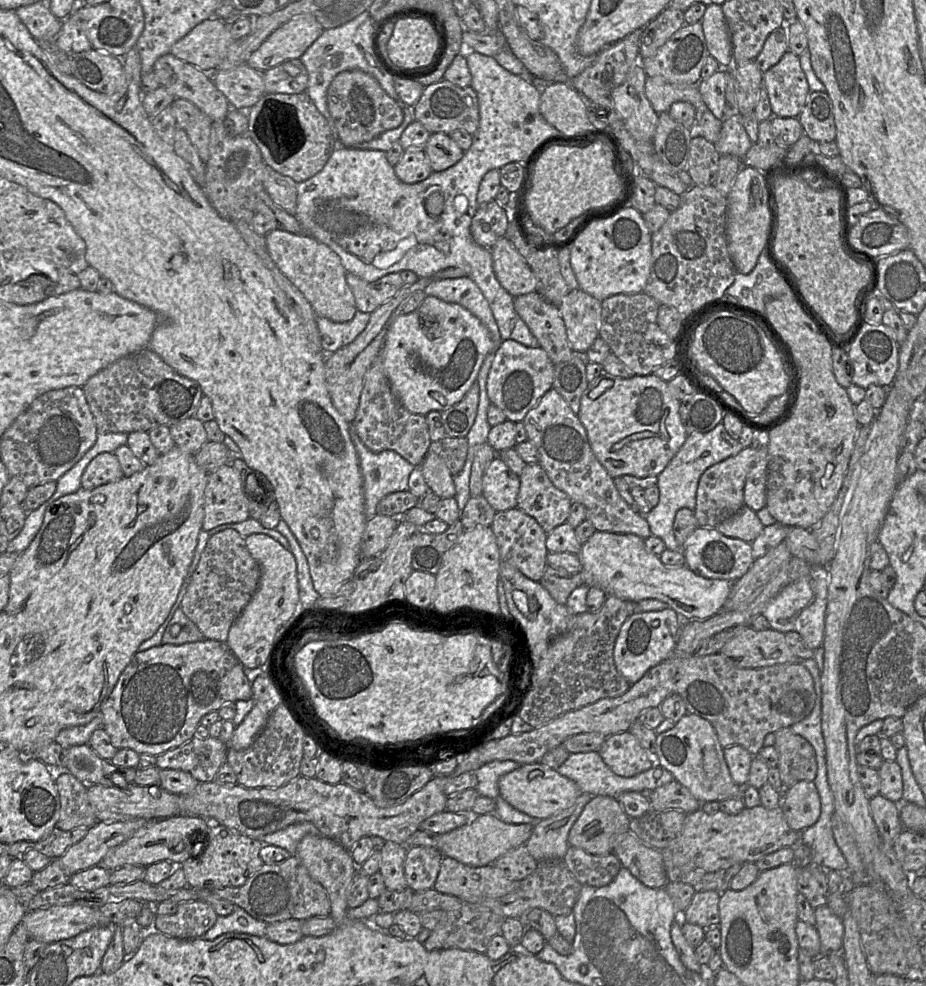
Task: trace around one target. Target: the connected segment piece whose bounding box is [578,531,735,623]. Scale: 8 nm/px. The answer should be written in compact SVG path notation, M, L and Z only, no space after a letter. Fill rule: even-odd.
M596 531L582 545L578 558L584 585L601 588L607 594L633 603L644 599L660 600L682 617L682 623L706 620L720 612L735 582L705 578L687 566L667 567L659 556L646 550L644 539L634 534Z

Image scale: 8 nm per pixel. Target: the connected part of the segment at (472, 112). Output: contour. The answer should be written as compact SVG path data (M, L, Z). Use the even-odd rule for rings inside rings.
M445 79L424 87L422 95L413 107L415 120L431 133L450 134L455 130L466 130L473 135L479 125L479 105L475 90L471 86L460 87Z

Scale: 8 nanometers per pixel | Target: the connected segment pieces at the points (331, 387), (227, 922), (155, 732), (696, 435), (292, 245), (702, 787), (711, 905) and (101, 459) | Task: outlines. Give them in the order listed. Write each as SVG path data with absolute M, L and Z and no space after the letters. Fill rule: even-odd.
M450 267L438 272L433 277L420 278L414 284L404 285L393 298L379 306L371 314L367 327L352 343L340 348L334 354L326 356L325 379L328 392L334 407L349 424L357 414L365 375L381 352L386 334L396 318L402 313L407 300L416 292L424 291L432 281L459 277L467 277L467 272L460 267Z
M235 904L233 912L227 916L218 916L216 923L201 938L214 940L225 933L245 933L264 937L266 928L266 922L255 919Z
M203 639L201 641L185 643L182 645L161 644L145 651L136 652L131 662L121 673L111 694L102 704L100 713L103 716L103 729L109 734L111 742L116 748L130 748L138 754L148 753L158 756L191 740L195 735L201 719L206 714L212 711L218 711L226 703L236 703L237 701L249 700L251 698L253 698L252 683L249 681L245 673L245 667L232 653L227 643L212 639Z
M722 422L706 433L694 432L688 434L684 444L671 459L666 468L657 476L659 502L651 511L643 515L650 527L651 535L658 537L665 543L666 549L682 551L673 532L676 512L681 508L694 511L696 507L696 493L698 483L704 471L728 457L735 456L743 449L739 440L733 439Z
M274 229L265 236L268 252L280 271L303 293L318 317L343 323L352 320L357 313L354 294L346 279L346 269L341 258L327 245L317 241L307 233L294 234L282 229Z
M685 714L673 728L657 735L656 753L659 765L669 771L674 780L686 787L699 802L720 802L741 797L743 788L732 780L724 757L724 748L708 720L695 714ZM709 748L716 749L720 763L720 771L714 778L708 778L703 769L703 751Z
M717 891L696 892L688 908L682 915L683 922L695 924L705 929L720 927L719 901Z
M114 453L98 454L86 467L81 478L81 486L93 490L101 485L113 483L124 477L121 465Z

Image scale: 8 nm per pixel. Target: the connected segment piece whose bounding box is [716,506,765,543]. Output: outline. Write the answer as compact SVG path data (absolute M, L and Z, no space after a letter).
M743 506L733 516L721 522L716 528L723 535L753 542L763 531L764 525L757 513L747 506Z

